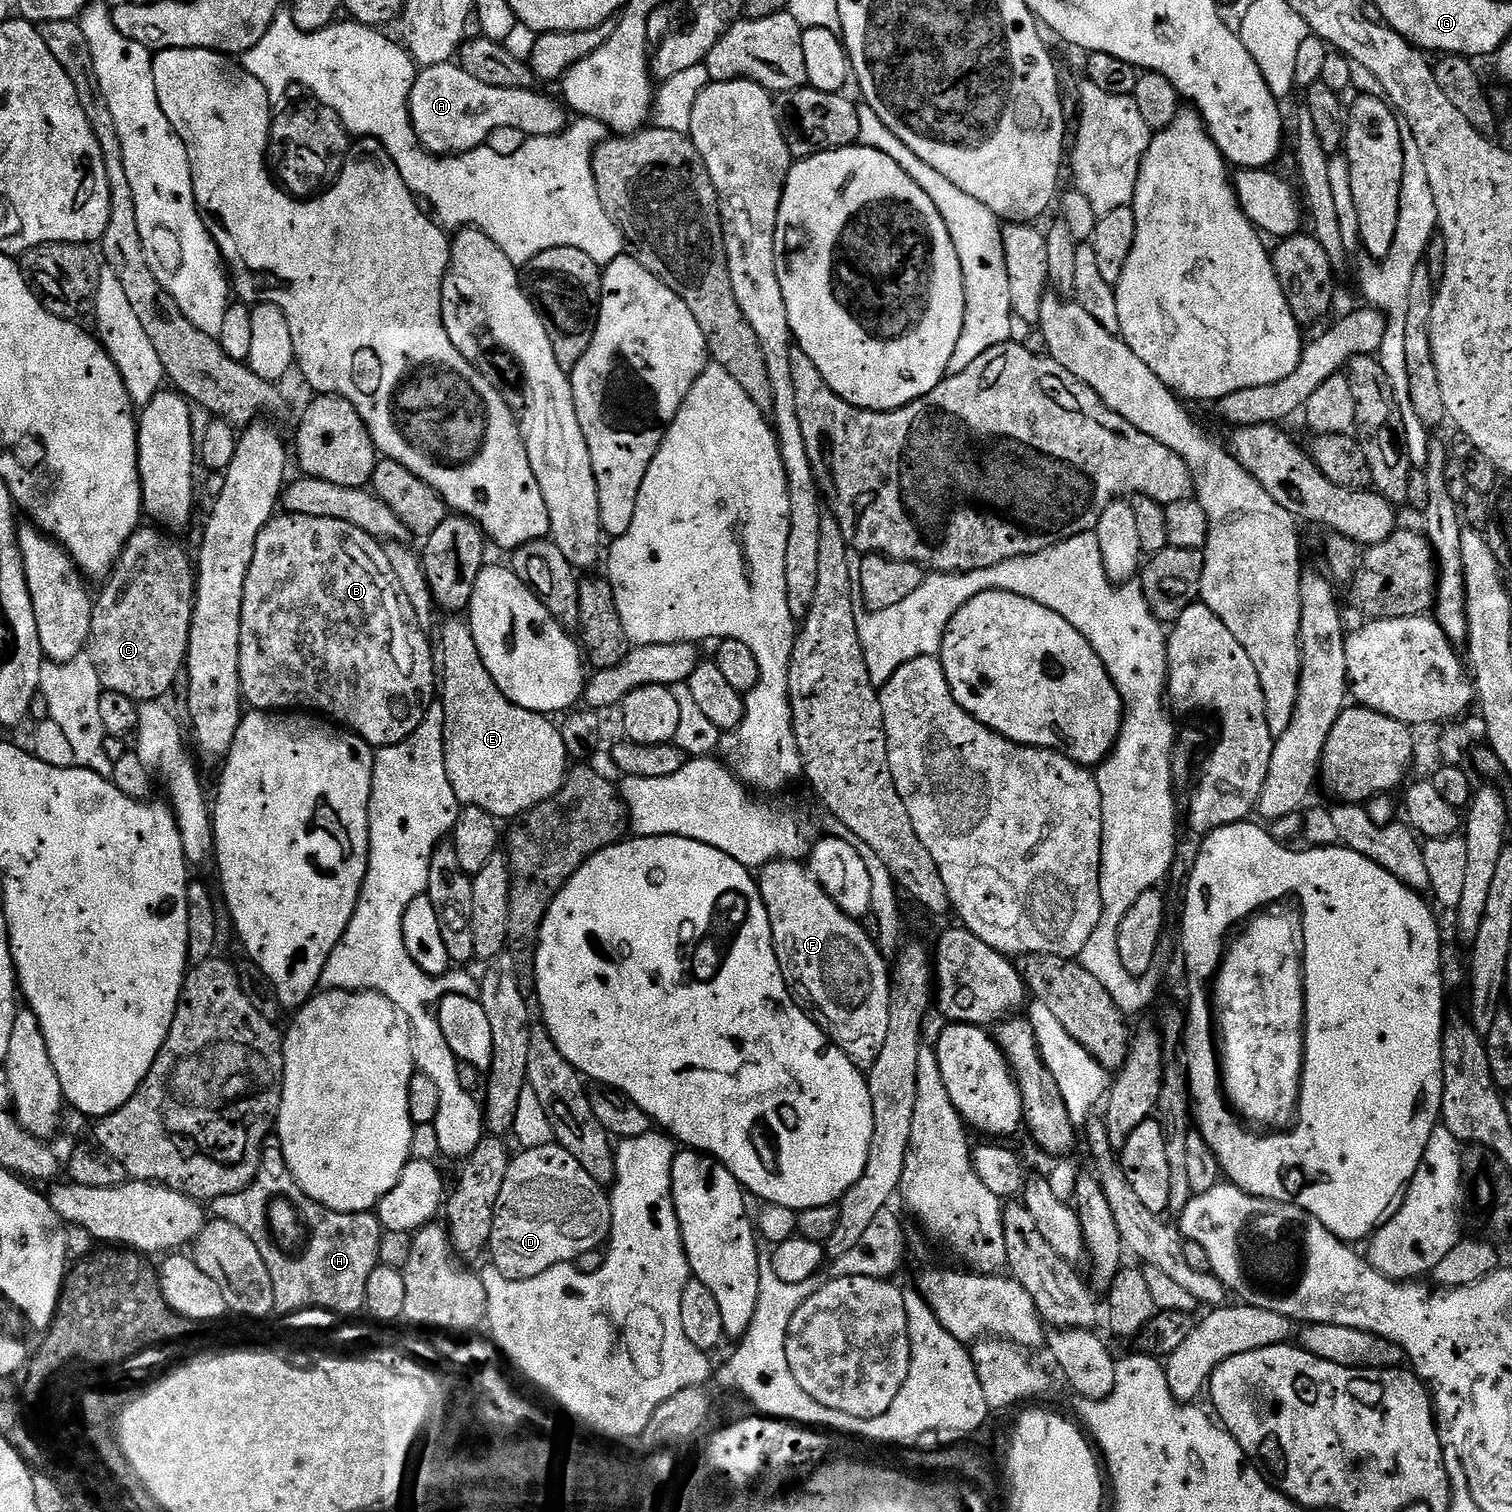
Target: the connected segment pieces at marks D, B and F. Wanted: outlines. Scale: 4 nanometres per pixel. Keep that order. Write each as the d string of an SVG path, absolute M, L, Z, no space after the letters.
M549 1142L546 1146L538 1146L537 1149L520 1150L509 1159L506 1178L502 1178L502 1190L498 1194L498 1202L494 1210L494 1226L492 1227L492 1238L490 1241L490 1256L492 1252L491 1263L496 1267L503 1276L511 1280L525 1280L534 1278L546 1270L550 1270L559 1264L572 1264L578 1258L578 1254L586 1254L586 1250L600 1248L602 1241L606 1236L606 1225L609 1223L610 1216L606 1211L606 1192L602 1189L601 1181L590 1178L582 1166L578 1166L578 1158L570 1154L565 1148L560 1147L555 1142Z
M287 514L273 516L272 521L262 530L262 534L258 534L258 542L254 542L254 562L250 562L246 586L242 590L240 622L240 690L243 699L247 703L249 700L253 709L299 710L305 714L319 714L339 727L353 732L355 736L361 736L376 750L402 742L410 738L414 730L418 730L428 707L434 703L435 696L432 695L435 692L437 695L438 692L438 672L434 667L433 649L431 652L430 649L415 644L412 641L412 632L414 633L414 628L406 615L405 605L396 587L394 570L390 570L390 562L386 558L381 541L375 536L358 530L358 526L350 526L350 522L338 522L338 518L306 518Z
M783 858L774 860L759 869L758 883L766 914L770 914L773 948L778 954L784 979L789 982L797 980L804 987L805 994L820 1011L820 1027L828 1033L829 1040L848 1055L850 1062L861 1070L872 1068L886 1043L892 1001L890 964L887 959L884 961L883 954L876 949L877 941L864 933L864 925L859 919L846 915L828 897L803 863Z

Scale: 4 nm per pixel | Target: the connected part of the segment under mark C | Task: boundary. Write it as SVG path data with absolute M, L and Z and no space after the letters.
M155 527L138 528L92 607L85 655L97 671L103 691L123 694L137 704L167 697L187 661L195 573L190 556L188 560L170 539Z

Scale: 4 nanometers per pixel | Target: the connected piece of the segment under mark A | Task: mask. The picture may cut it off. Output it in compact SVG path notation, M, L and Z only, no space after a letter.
M459 63L435 64L417 71L414 86L408 93L408 116L420 147L438 157L473 152L485 145L488 135L502 126L522 130L528 138L561 135L570 124L565 105L557 97L556 101L554 97L536 91L486 86L486 82L470 78Z

